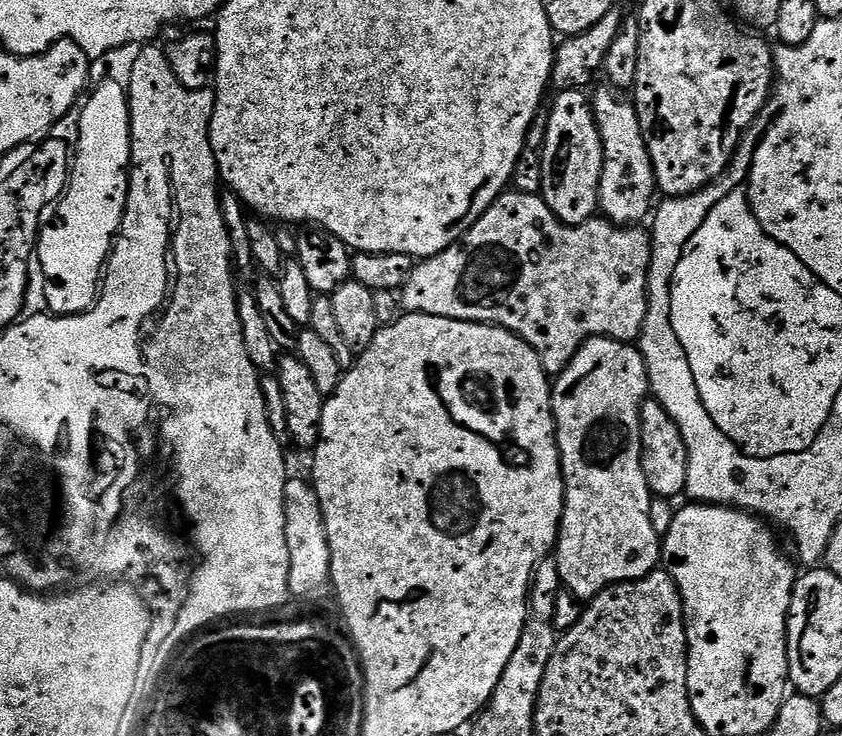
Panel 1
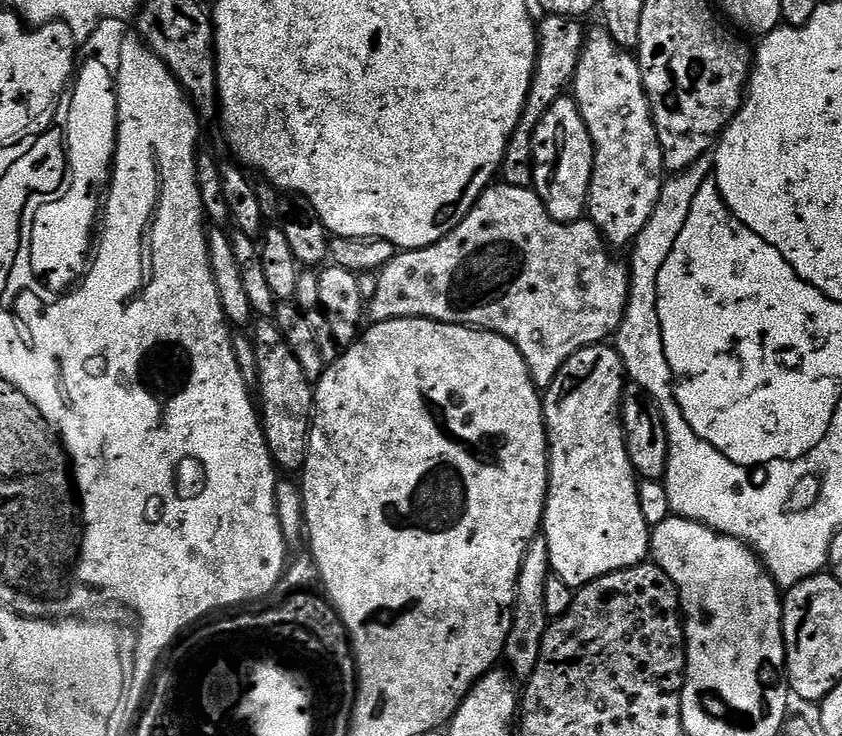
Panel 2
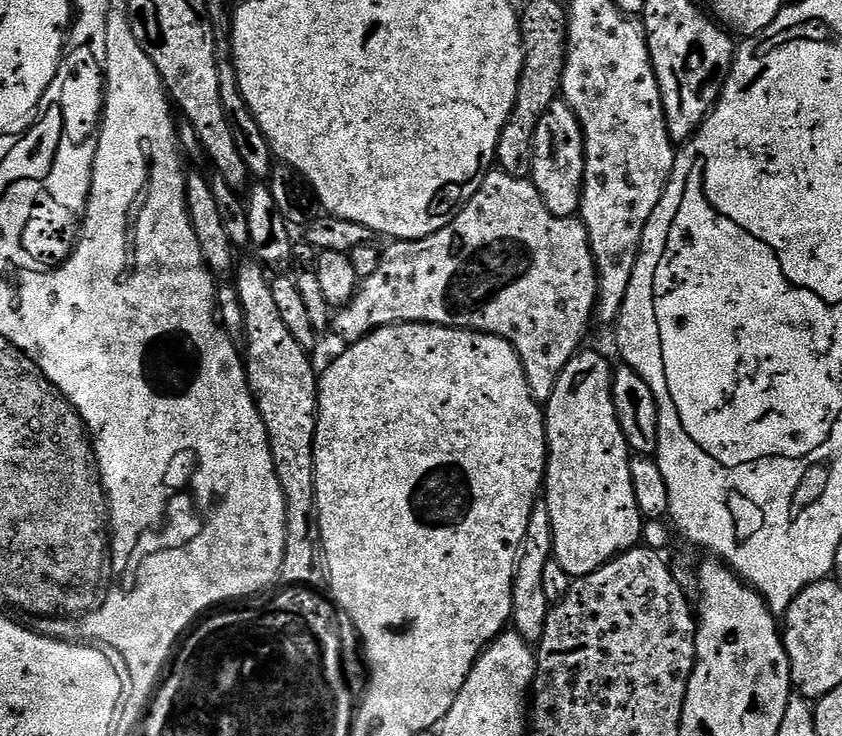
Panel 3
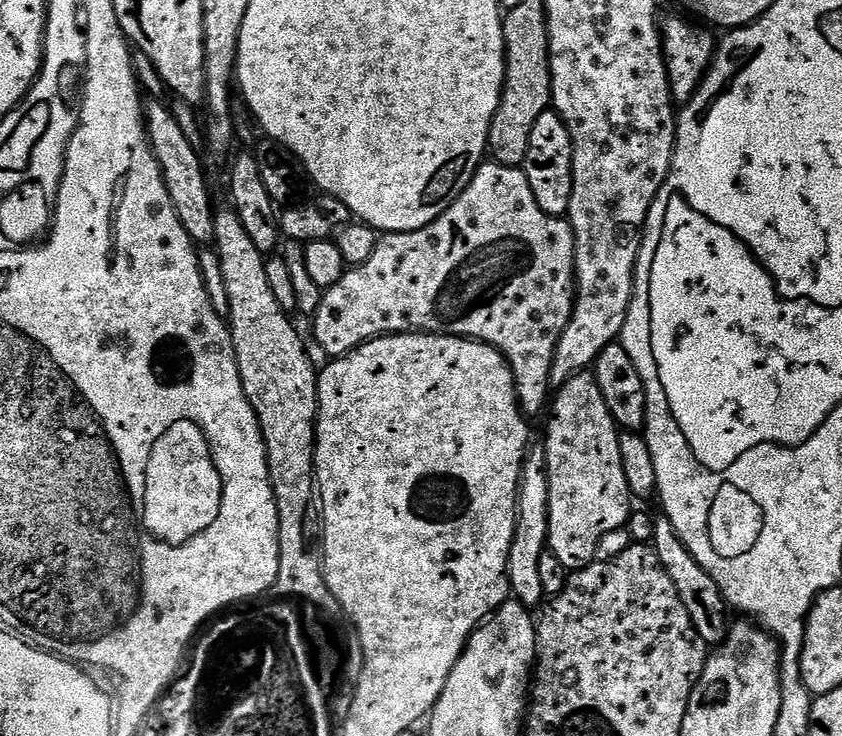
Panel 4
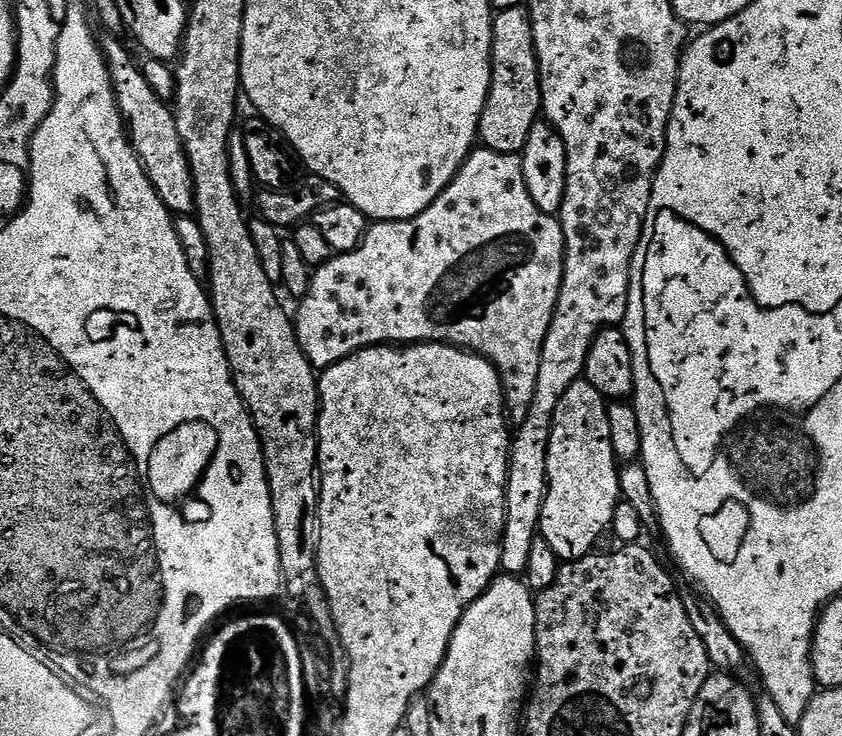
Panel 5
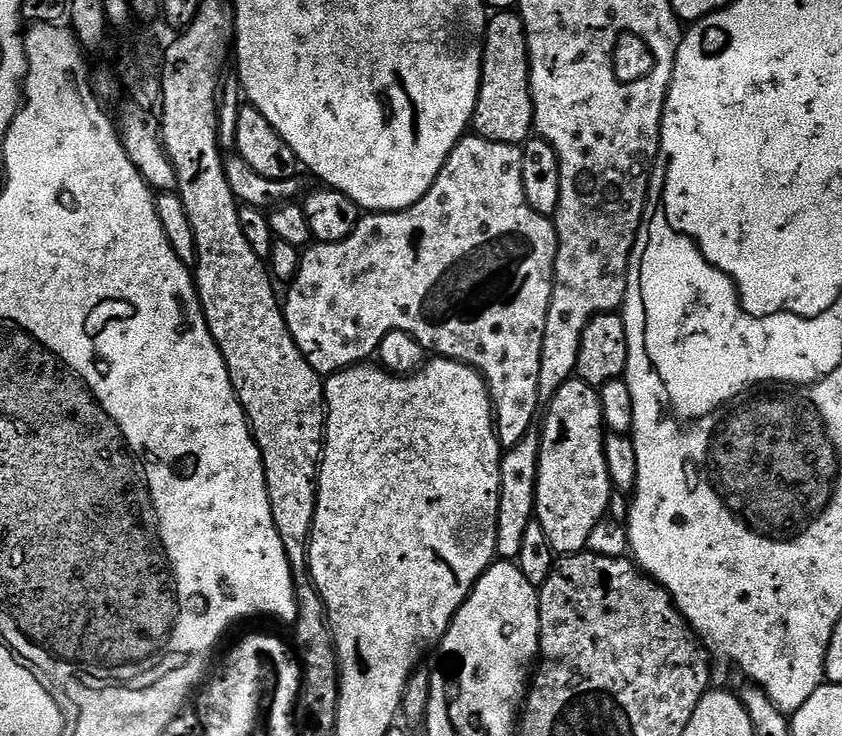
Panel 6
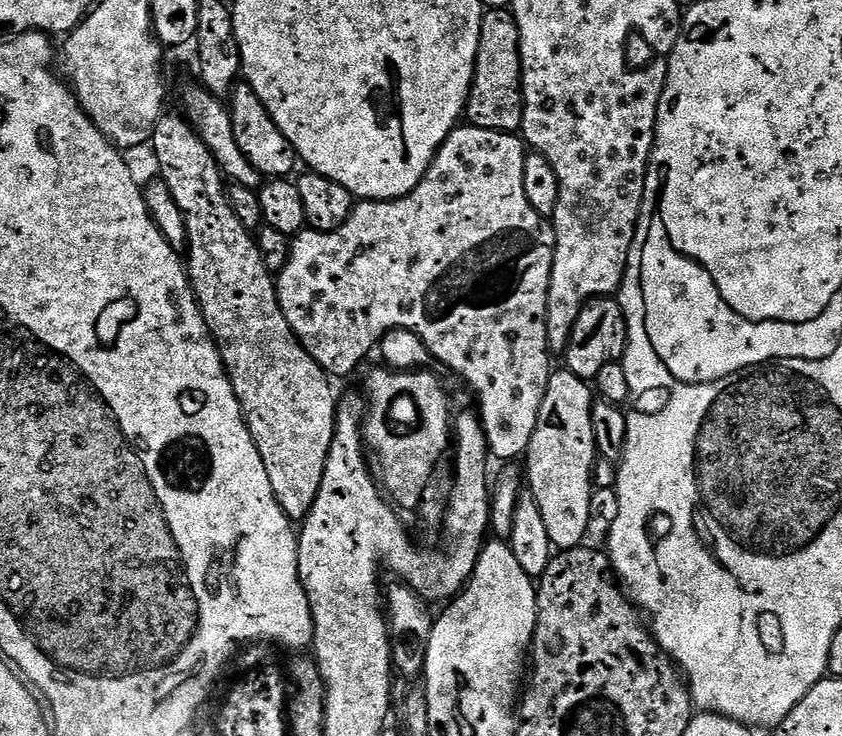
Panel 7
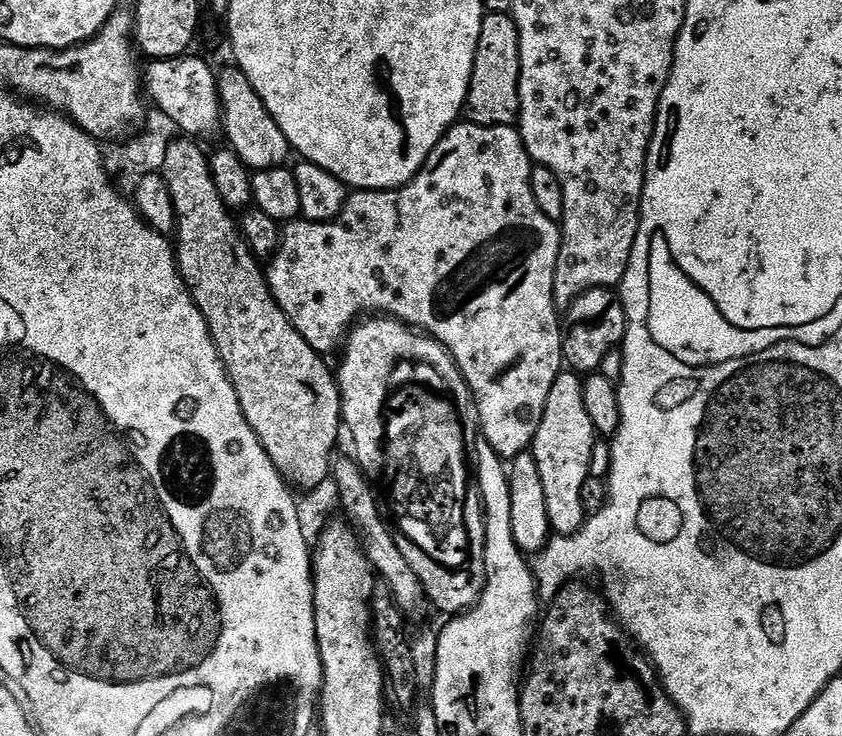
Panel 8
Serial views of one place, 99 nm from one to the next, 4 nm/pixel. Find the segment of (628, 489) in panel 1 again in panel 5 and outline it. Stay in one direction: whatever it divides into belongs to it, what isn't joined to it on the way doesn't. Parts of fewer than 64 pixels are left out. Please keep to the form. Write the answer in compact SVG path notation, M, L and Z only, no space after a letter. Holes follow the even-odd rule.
M581 378L562 394L558 410L554 410L554 422L550 434L550 450L546 458L548 467L548 493L542 506L539 535L550 542L550 550L560 557L561 561L581 560L589 555L600 540L603 532L607 533L612 526L614 510L622 502L620 494L620 468L611 445L610 418L604 396L590 386L586 378Z

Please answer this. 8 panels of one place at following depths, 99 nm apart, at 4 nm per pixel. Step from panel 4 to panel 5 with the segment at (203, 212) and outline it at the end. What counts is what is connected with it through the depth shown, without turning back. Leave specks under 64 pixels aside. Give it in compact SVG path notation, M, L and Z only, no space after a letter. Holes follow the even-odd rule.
M109 34L101 39L101 48L111 72L116 101L119 103L129 140L168 211L176 216L189 215L195 209L196 187L193 186L193 172L178 132L175 111L154 92L135 57L131 56L124 45L126 44L121 39Z

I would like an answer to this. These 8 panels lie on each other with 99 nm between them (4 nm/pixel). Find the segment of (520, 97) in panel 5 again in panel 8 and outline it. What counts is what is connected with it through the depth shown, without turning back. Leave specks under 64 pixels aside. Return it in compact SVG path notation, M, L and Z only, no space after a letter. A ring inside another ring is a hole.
M489 12L482 22L482 34L478 34L478 50L474 58L474 70L468 87L466 116L473 124L482 126L513 127L520 118L520 39L518 26L506 12Z

